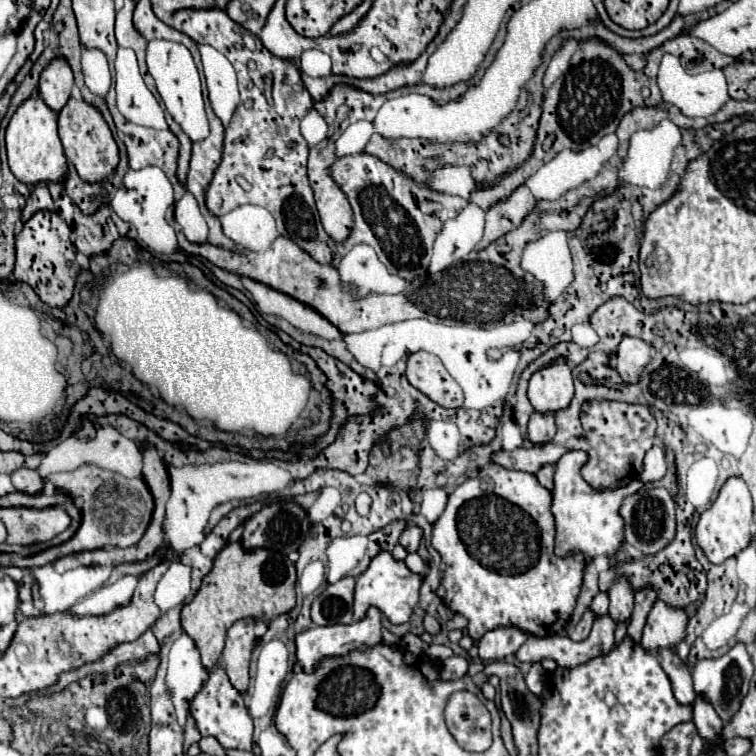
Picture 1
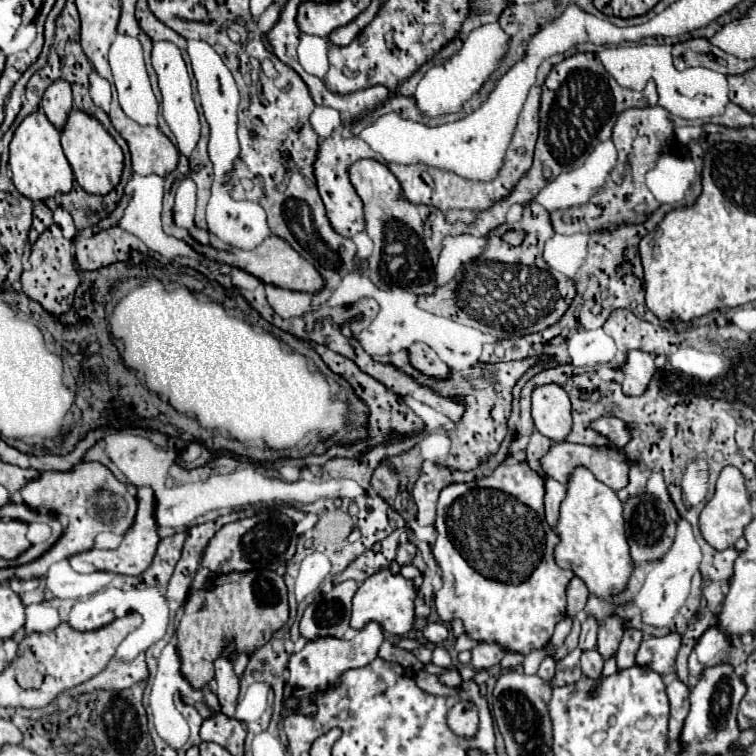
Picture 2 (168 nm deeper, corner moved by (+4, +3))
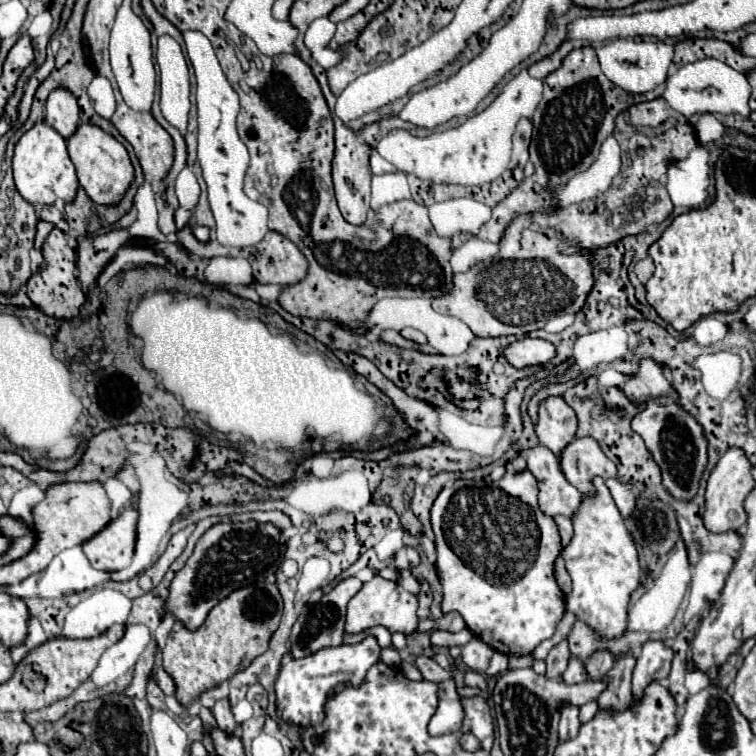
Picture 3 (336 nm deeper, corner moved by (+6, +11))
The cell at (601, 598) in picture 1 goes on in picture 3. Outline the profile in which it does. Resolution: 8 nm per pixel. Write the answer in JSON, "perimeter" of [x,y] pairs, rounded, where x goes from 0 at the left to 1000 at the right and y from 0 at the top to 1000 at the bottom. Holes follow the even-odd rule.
{"perimeter":[[[747,934],[742,939],[742,955],[739,955],[739,979],[755,979],[758,974],[763,974],[766,968],[766,937],[758,934]]]}

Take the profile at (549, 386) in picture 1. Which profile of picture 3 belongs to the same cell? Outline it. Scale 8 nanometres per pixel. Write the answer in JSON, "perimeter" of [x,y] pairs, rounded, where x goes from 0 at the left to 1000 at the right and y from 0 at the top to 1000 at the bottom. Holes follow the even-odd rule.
{"perimeter":[[[724,526],[713,537],[713,558],[708,569],[716,587],[739,606],[747,590],[761,579],[763,550],[745,526]]]}

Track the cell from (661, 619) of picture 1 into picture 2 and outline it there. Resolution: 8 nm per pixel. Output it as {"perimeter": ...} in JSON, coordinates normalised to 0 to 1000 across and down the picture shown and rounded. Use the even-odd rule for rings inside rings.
{"perimeter":[[[888,836],[872,844],[869,841],[853,844],[843,862],[843,878],[856,878],[858,884],[866,884],[866,889],[882,892],[890,886],[898,854],[901,854],[898,836]]]}

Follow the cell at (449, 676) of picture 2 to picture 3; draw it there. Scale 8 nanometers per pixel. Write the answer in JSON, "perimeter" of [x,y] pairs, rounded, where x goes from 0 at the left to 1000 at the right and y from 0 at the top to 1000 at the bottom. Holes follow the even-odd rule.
{"perimeter":[[[599,899],[583,902],[581,905],[581,934],[567,955],[567,971],[583,974],[583,971],[604,968],[610,963],[612,950],[615,950],[615,942],[610,934],[610,923],[602,913],[602,902]]]}

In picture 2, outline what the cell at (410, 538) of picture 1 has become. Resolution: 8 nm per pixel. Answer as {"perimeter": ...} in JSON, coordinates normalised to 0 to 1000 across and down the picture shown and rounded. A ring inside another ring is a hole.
{"perimeter":[[[533,717],[528,725],[525,725],[525,743],[533,749],[533,746],[541,746],[544,741],[546,741],[546,735],[549,735],[549,730],[552,730],[552,725],[549,725],[549,720],[546,717]]]}

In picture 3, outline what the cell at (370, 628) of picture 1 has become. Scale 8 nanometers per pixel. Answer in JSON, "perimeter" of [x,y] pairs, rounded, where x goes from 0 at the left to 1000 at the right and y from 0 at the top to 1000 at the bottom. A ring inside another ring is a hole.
{"perimeter":[[[488,841],[475,852],[464,852],[464,854],[451,852],[446,857],[427,857],[425,862],[417,862],[414,868],[374,878],[364,902],[369,950],[382,960],[396,960],[396,963],[422,960],[430,950],[427,934],[433,923],[443,915],[443,910],[478,907],[485,886],[504,873],[501,868],[504,868],[504,857],[499,847]]]}

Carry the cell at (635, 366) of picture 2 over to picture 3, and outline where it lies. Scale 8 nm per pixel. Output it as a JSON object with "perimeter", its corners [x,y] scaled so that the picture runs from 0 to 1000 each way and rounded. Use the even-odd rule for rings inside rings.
{"perimeter":[[[848,476],[845,492],[832,500],[824,519],[840,537],[853,537],[853,542],[837,550],[835,566],[853,582],[858,601],[874,619],[880,648],[893,661],[917,661],[935,616],[935,579],[930,574],[930,563],[896,534],[896,519],[877,497],[874,484],[864,476]]]}

